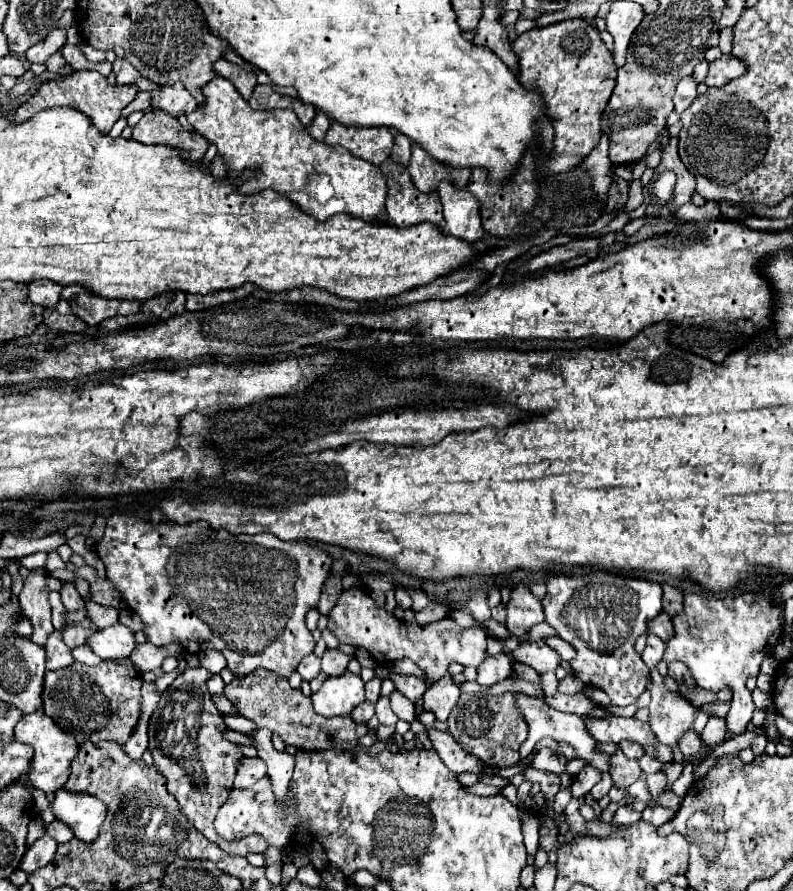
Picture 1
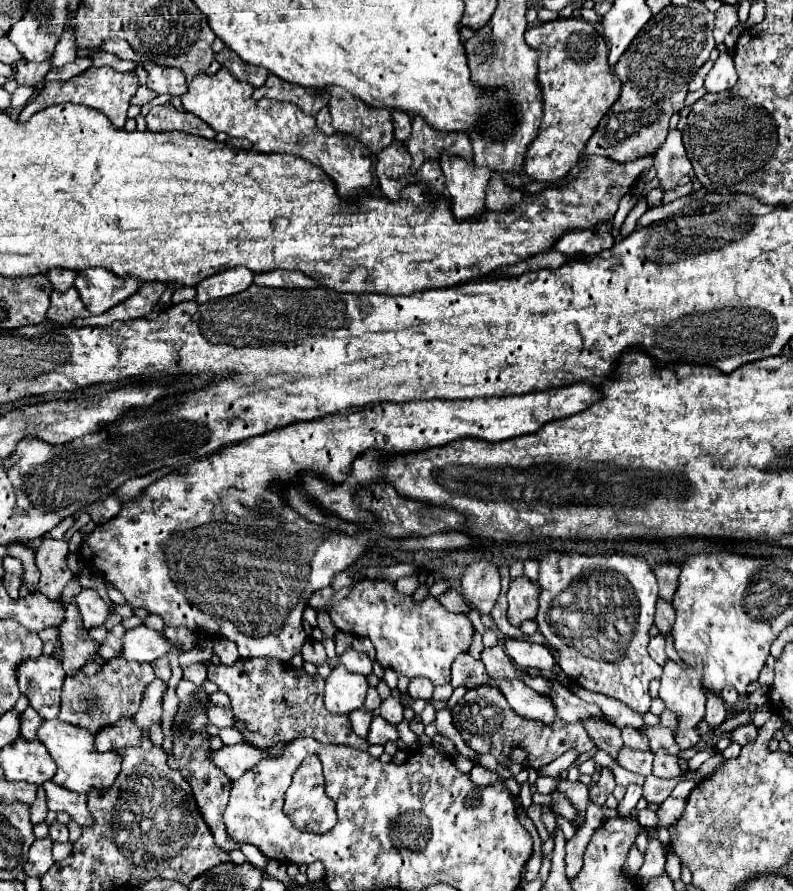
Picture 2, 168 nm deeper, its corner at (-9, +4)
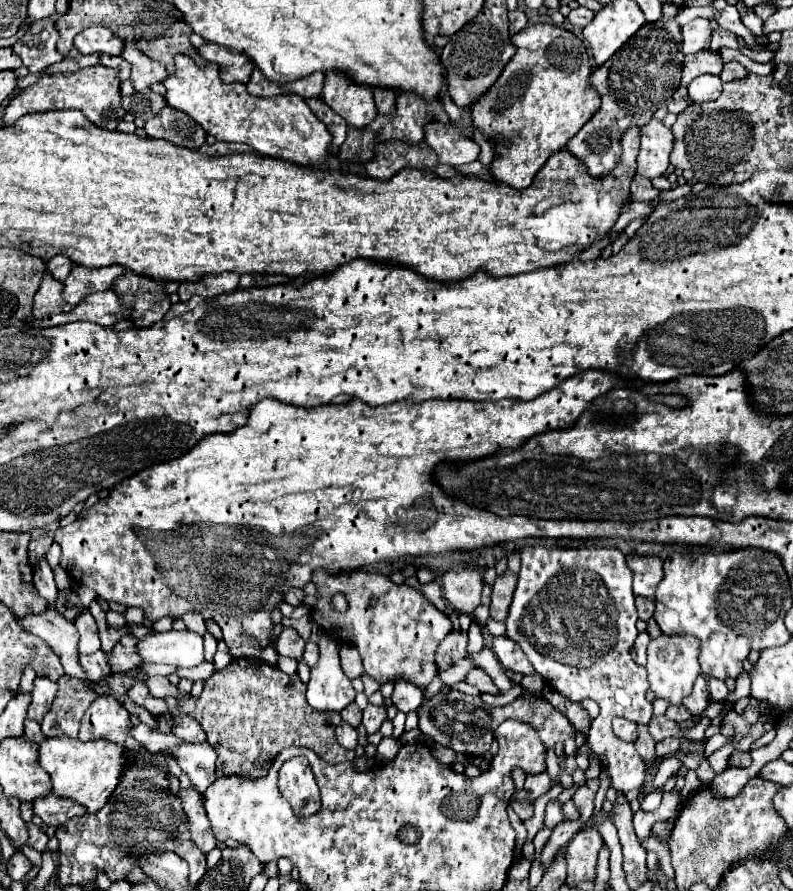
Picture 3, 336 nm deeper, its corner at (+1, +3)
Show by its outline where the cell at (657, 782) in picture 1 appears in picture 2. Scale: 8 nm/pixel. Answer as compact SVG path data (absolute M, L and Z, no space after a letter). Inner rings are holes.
M658 749L654 753L654 769L652 773L656 777L678 777L682 773L680 765L678 765L678 757L666 753L664 749Z

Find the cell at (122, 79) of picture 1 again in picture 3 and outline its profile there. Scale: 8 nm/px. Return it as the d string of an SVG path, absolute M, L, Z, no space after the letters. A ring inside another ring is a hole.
M86 28L80 34L74 36L74 46L80 50L80 54L120 54L122 40L114 36L110 28Z

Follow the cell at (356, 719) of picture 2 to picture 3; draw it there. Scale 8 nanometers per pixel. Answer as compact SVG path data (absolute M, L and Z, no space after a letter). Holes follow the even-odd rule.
M340 724L336 728L336 740L338 744L342 744L342 748L348 748L348 750L354 750L358 746L358 734L354 728L350 728L348 724Z

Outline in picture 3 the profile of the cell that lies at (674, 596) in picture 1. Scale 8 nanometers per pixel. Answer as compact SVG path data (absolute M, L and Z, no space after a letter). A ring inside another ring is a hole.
M626 556L626 564L634 574L634 594L652 598L658 582L662 580L662 560L654 556Z

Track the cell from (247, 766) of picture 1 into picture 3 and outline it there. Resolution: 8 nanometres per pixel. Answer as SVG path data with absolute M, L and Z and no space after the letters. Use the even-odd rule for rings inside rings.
M182 742L178 748L164 750L166 754L172 754L182 768L182 772L190 778L194 790L202 794L214 780L214 762L216 762L216 752L210 748L210 744L192 744L192 742Z

